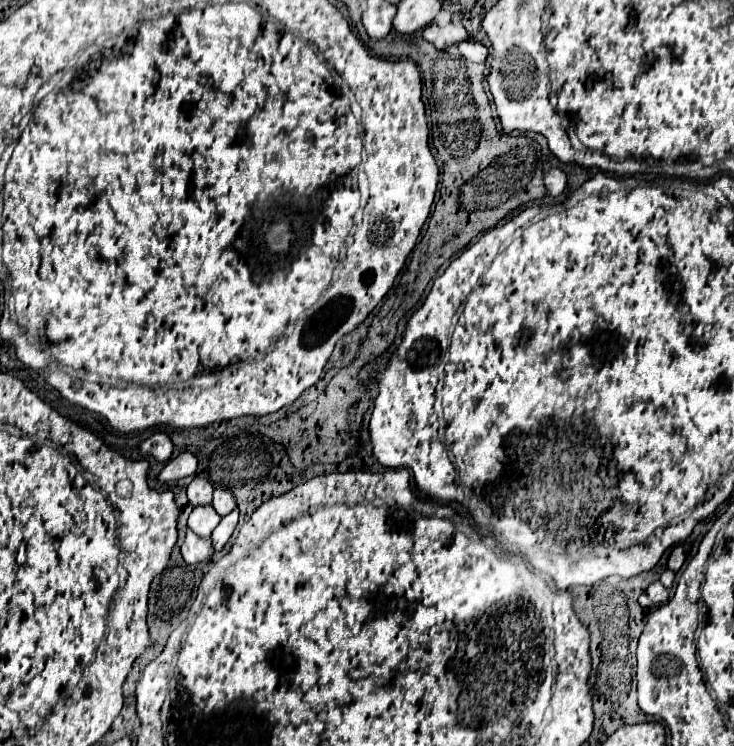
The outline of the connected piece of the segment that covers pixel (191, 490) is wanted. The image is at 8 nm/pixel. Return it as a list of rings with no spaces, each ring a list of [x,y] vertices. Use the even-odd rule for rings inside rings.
[[[194,478],[194,480],[188,484],[186,492],[188,492],[188,500],[190,500],[192,506],[198,506],[198,504],[206,506],[206,504],[212,502],[214,486],[212,486],[212,482],[210,482],[208,478]]]

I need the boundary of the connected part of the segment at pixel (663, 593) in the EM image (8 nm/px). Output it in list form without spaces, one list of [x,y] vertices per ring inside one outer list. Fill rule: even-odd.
[[[654,582],[654,584],[650,584],[650,586],[646,588],[646,592],[640,594],[638,604],[640,604],[642,608],[654,608],[654,606],[664,604],[666,600],[668,600],[668,590],[666,590],[660,582]]]

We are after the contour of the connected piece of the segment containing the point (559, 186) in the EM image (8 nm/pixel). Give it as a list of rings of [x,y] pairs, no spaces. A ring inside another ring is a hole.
[[[550,168],[548,174],[544,176],[544,182],[550,196],[560,196],[566,188],[566,174],[560,168]]]

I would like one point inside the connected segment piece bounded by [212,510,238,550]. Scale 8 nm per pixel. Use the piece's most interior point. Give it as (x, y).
(223, 532)

